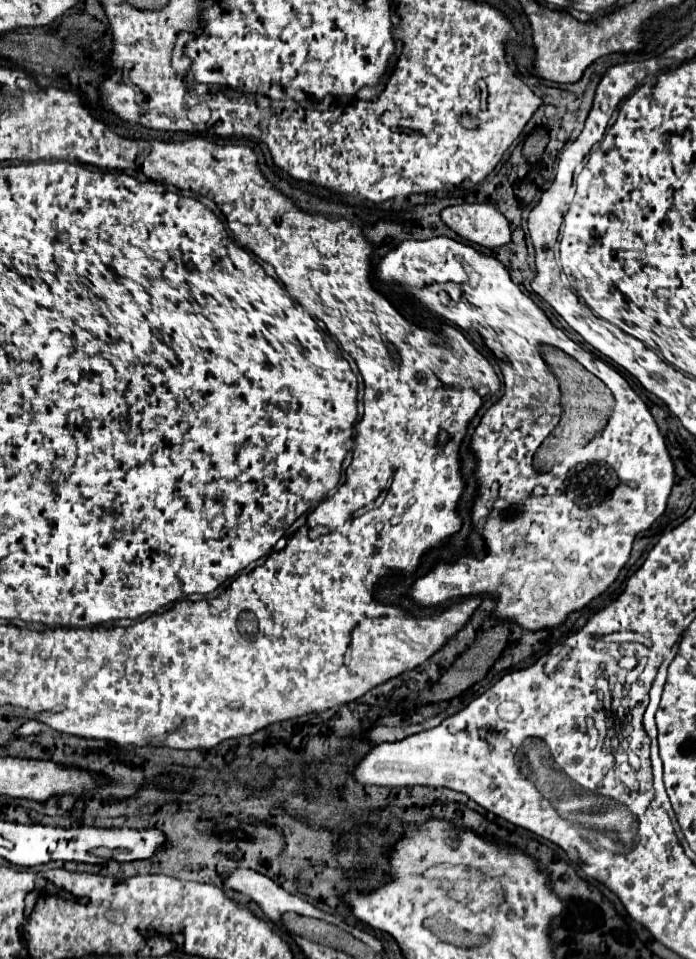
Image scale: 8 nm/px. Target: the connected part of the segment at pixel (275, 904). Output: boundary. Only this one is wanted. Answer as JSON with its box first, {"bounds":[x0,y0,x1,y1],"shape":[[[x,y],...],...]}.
{"bounds":[225,870,335,922],"shape":[[[233,870],[225,878],[225,888],[231,890],[231,894],[243,894],[249,900],[253,900],[271,920],[279,920],[285,912],[297,912],[309,918],[321,918],[327,922],[335,922],[335,916],[329,916],[309,902],[285,892],[279,884],[275,884],[271,878],[255,872],[255,870]]]}

